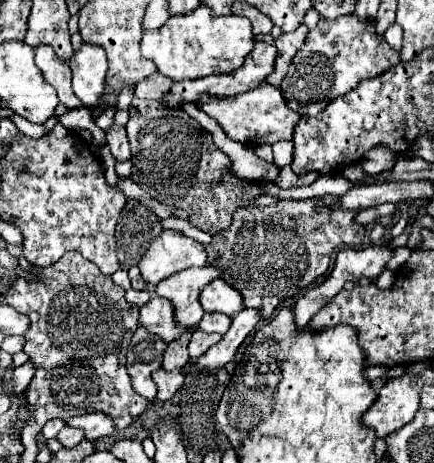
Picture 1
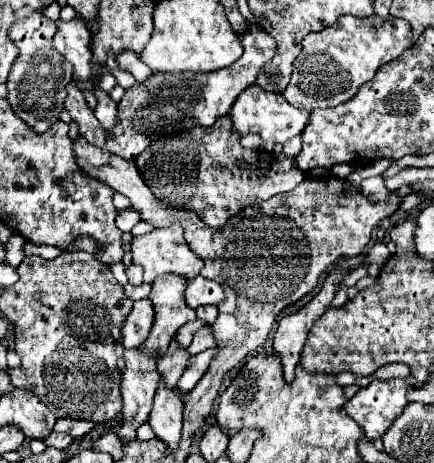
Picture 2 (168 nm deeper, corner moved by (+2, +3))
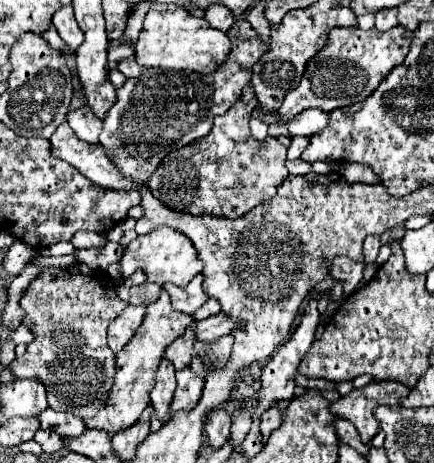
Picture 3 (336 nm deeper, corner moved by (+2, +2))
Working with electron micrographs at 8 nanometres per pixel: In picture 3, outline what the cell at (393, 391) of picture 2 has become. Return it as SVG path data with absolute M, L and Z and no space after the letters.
M371 381L363 389L353 389L349 395L339 397L331 403L329 411L335 417L347 419L359 431L359 437L365 445L371 445L371 439L379 431L379 423L373 417L373 411L379 405L397 405L405 395L405 387L397 381Z

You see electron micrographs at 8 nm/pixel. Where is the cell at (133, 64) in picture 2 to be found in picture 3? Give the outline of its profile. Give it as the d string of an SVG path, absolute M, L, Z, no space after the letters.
M131 57L131 59L123 59L123 61L119 61L119 67L117 67L125 77L139 77L141 75L141 67L135 63L135 59Z

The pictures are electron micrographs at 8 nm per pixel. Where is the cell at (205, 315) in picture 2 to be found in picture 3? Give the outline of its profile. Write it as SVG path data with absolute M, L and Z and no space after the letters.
M209 299L197 313L195 313L195 319L197 321L201 321L201 319L207 319L207 317L211 317L211 315L217 315L217 313L221 313L221 305L217 303L217 299Z

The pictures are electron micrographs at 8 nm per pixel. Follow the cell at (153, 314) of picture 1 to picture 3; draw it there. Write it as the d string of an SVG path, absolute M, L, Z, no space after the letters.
M125 307L121 311L121 315L109 325L109 347L113 353L119 353L127 343L129 339L135 335L137 327L141 325L145 317L145 307Z

